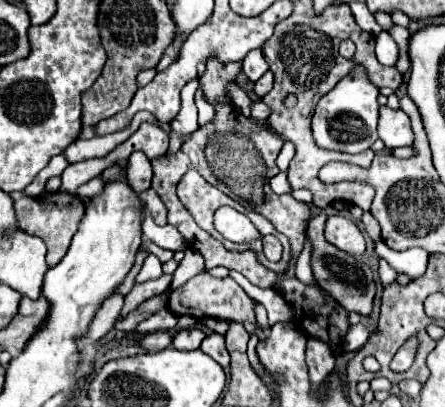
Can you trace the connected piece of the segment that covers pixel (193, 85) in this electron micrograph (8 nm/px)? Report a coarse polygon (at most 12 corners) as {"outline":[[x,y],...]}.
{"outline":[[198,76],[182,88],[182,110],[170,124],[167,154],[198,128]]}

